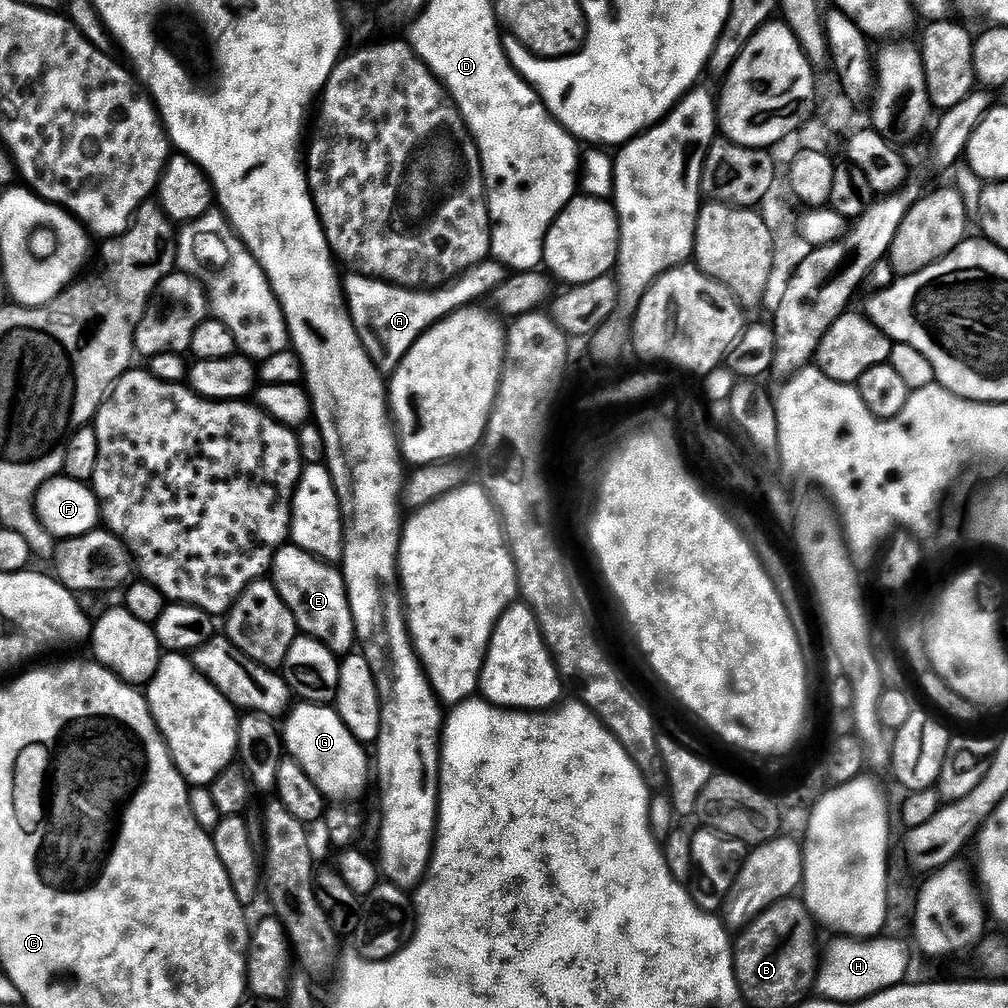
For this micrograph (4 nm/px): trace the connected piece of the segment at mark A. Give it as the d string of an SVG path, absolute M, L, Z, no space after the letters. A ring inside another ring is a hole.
M489 258L455 280L431 290L405 288L371 274L356 275L360 276L345 275L342 280L348 312L358 330L358 338L374 366L382 374L391 374L425 331L446 319L452 312L475 305L483 296L485 299L504 281L506 269L497 260Z

